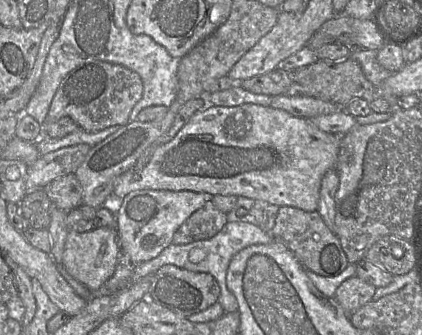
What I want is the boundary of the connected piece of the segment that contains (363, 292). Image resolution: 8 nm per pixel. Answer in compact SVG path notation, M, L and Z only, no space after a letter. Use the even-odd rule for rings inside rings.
M358 276L346 279L335 292L335 299L348 315L372 301L376 287Z

